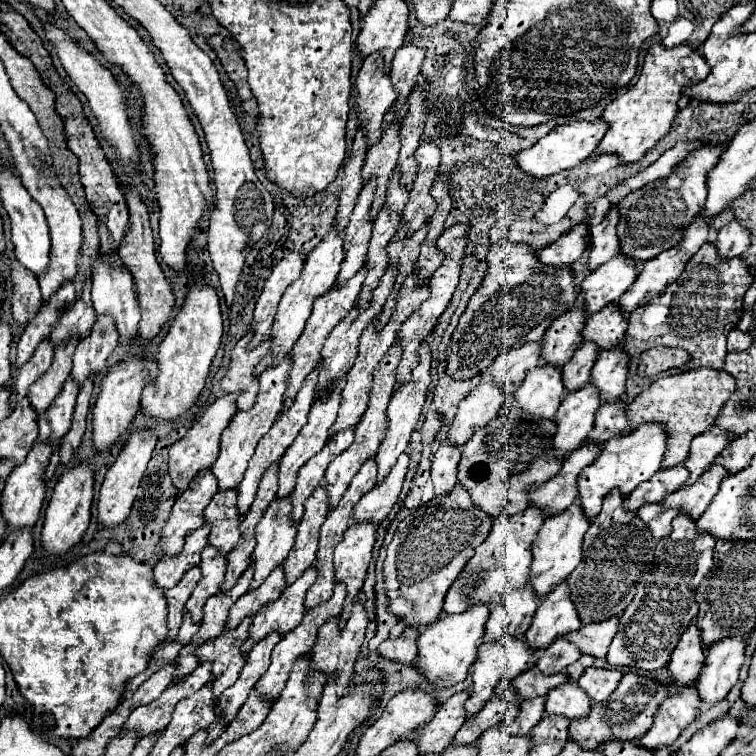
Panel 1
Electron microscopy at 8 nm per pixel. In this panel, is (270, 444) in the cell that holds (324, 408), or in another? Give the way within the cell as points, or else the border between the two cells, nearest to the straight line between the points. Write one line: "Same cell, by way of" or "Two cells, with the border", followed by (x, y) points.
Two cells, with the border (278, 463), (291, 446), (291, 443), (295, 441), (299, 431), (308, 423), (311, 407), (317, 399)

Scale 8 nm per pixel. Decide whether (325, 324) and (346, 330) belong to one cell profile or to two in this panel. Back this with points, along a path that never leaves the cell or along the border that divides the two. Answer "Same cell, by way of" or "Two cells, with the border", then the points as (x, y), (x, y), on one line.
Two cells, with the border (321, 365), (320, 352), (327, 337), (333, 332), (339, 321), (342, 321), (351, 312), (351, 309), (356, 308)

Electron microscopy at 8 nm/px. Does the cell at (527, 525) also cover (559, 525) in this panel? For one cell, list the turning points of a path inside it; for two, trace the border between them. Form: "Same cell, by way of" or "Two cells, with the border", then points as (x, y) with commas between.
Two cells, with the border (528, 584), (528, 574), (533, 562), (532, 546), (543, 526), (545, 517)

